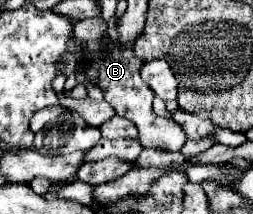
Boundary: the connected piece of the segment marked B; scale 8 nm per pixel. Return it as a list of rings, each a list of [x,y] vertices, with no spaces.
[[[105,43],[99,51],[89,55],[89,79],[93,85],[103,89],[105,101],[117,111],[119,117],[125,117],[133,121],[139,129],[139,143],[143,147],[163,147],[169,151],[181,151],[181,147],[187,143],[187,133],[183,127],[167,117],[157,117],[152,107],[154,93],[145,85],[145,81],[139,75],[139,67],[143,65],[141,59],[135,57],[133,49],[121,49],[113,43]]]

